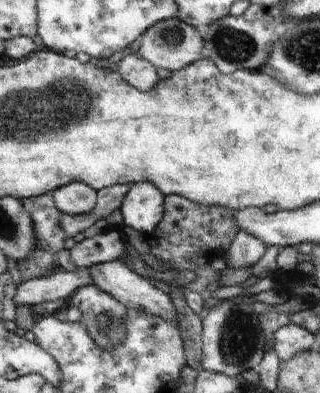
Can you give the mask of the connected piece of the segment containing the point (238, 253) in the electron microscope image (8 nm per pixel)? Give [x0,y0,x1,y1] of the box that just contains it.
[225,230,267,269]

